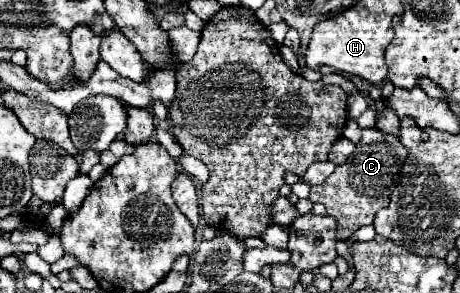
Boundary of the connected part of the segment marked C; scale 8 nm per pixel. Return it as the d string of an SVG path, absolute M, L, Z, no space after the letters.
M376 127L362 129L362 139L356 143L356 149L348 157L348 161L344 165L338 165L322 185L310 189L310 201L322 203L328 215L338 221L338 239L348 239L360 227L370 225L378 209L390 203L390 193L400 177L408 153L410 149L406 149L396 135L384 133Z

